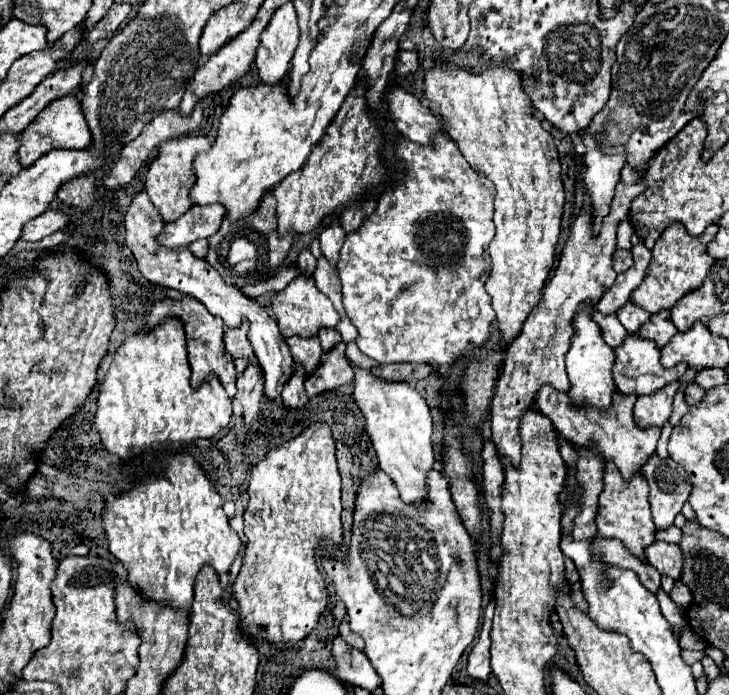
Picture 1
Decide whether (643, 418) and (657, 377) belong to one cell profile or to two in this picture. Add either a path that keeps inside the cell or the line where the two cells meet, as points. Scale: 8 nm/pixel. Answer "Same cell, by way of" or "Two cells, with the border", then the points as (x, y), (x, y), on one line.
Two cells, with the border (637, 397), (643, 395), (653, 395), (653, 393), (661, 391), (662, 388), (665, 388), (668, 384), (673, 383), (673, 381), (679, 380)

